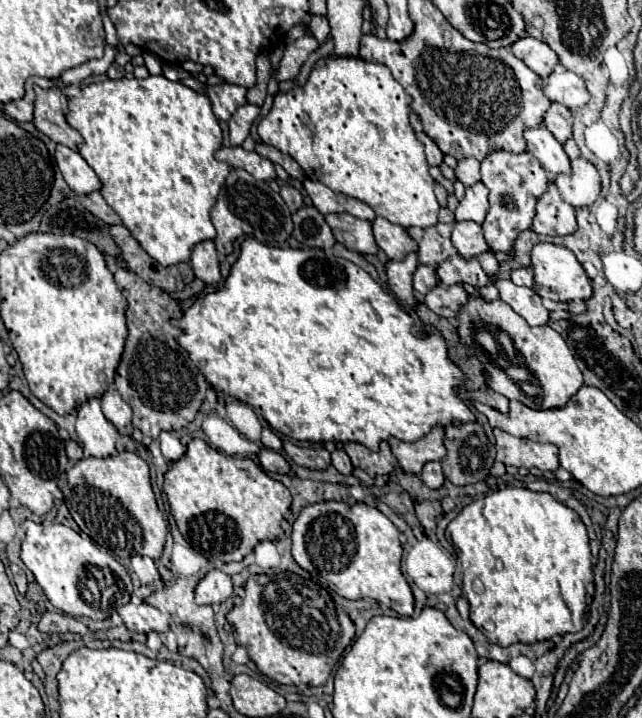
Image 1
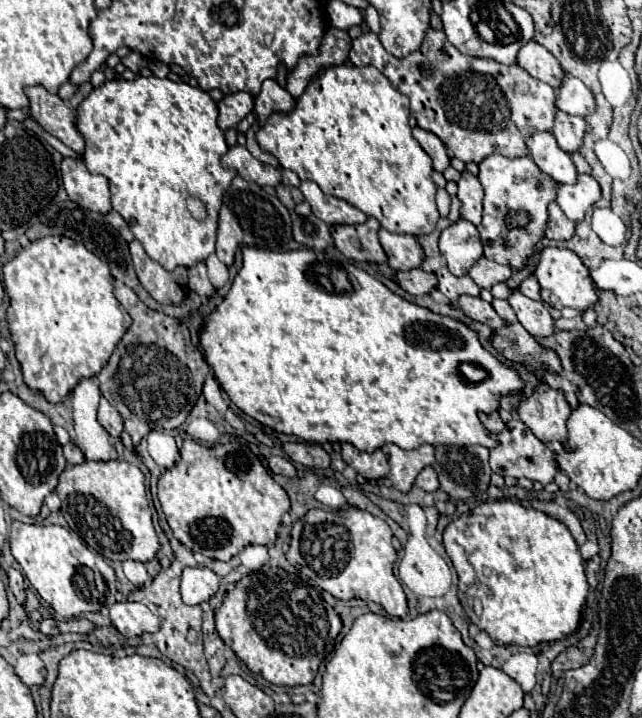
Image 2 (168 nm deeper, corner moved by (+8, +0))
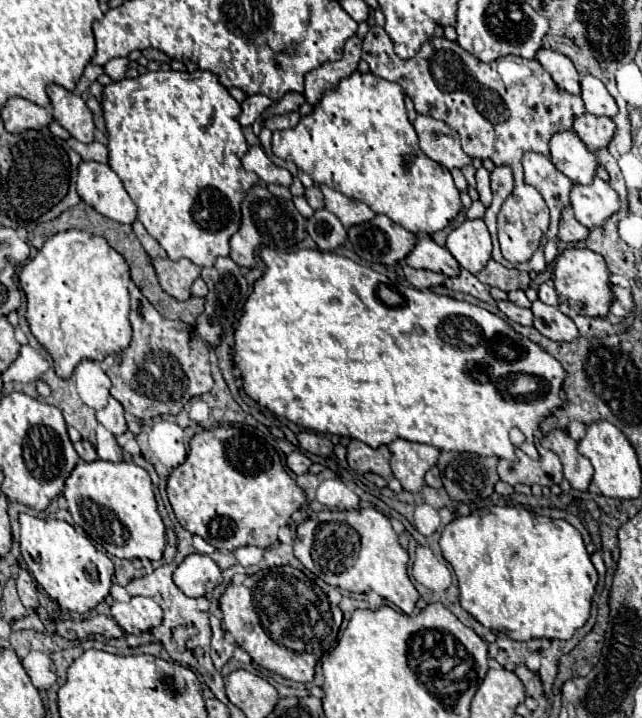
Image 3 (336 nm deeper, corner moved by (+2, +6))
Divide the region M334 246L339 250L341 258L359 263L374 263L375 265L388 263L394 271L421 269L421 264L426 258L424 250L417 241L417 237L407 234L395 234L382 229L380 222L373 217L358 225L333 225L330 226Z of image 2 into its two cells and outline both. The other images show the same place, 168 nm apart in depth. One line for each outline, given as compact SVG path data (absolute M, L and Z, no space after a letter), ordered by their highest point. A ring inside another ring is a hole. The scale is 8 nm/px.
M373 217L358 225L330 226L334 246L341 258L359 263L387 263L385 249L380 244L380 222Z
M380 229L379 240L385 249L387 263L394 271L421 269L421 264L426 258L424 250L417 241L417 237L407 234L395 234L385 229Z

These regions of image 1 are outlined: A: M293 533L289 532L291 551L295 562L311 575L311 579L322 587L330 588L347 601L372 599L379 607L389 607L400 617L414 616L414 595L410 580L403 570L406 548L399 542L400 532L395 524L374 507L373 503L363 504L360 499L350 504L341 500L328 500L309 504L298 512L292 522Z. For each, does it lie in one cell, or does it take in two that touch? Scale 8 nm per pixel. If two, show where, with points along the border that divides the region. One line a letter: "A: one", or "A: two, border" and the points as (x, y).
A: one

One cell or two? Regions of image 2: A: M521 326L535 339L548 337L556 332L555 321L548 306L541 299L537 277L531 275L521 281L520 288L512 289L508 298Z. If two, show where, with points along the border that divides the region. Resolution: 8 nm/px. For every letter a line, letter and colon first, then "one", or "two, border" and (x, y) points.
A: two, border (517, 289), (528, 297), (541, 301)

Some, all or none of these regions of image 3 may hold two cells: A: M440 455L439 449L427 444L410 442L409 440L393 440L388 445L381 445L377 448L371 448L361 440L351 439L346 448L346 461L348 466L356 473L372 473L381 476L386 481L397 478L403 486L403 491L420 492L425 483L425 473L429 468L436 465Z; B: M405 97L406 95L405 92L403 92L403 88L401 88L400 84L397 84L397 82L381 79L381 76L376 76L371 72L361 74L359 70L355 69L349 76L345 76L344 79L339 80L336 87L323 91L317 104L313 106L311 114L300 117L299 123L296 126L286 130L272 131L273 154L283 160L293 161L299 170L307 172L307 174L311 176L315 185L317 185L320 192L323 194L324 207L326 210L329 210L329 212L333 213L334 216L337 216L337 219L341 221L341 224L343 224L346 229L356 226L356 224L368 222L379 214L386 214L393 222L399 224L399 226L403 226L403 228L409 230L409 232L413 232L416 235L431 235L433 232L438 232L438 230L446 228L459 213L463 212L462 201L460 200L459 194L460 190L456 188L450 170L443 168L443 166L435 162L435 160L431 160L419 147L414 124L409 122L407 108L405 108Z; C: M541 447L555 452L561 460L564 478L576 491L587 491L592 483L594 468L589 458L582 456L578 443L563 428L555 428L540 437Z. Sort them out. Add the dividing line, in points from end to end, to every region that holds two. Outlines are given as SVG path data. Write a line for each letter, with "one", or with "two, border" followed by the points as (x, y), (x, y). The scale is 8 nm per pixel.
A: two, border (388, 445), (390, 452), (389, 464), (393, 476)
B: two, border (315, 184), (317, 182), (324, 183), (348, 197), (362, 201), (377, 215)
C: one

